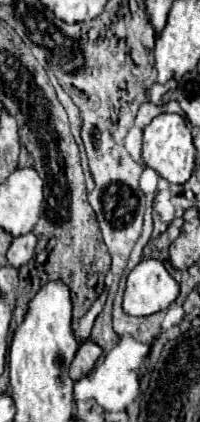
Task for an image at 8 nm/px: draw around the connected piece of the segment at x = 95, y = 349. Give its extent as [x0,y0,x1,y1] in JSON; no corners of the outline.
[70,340,102,380]

